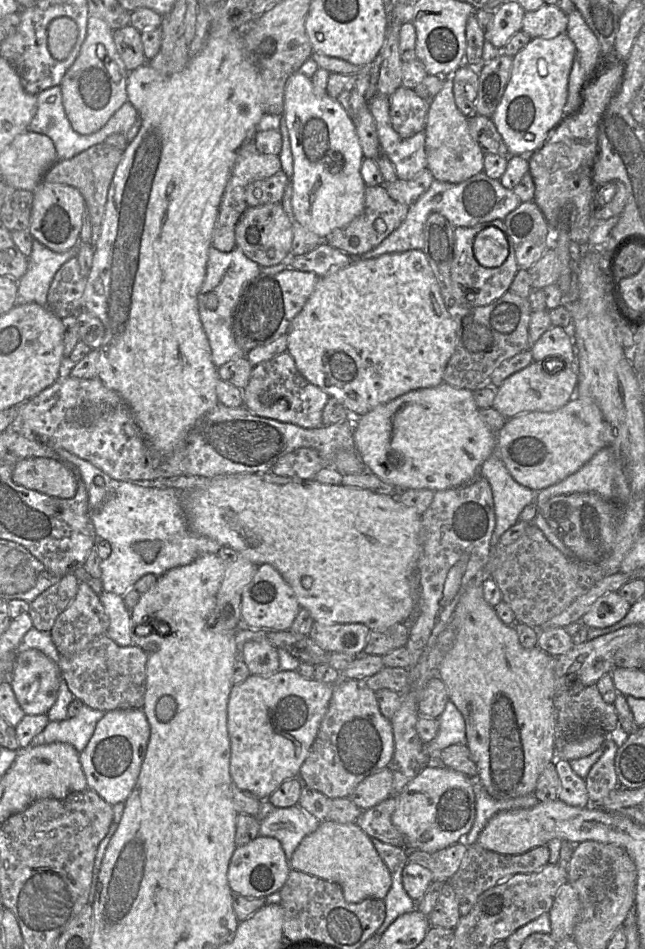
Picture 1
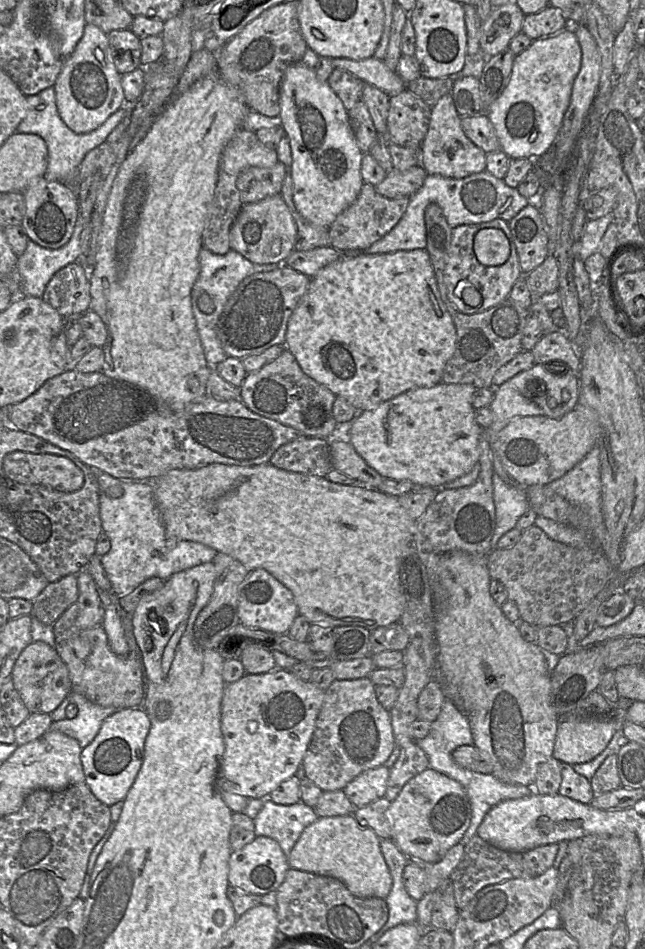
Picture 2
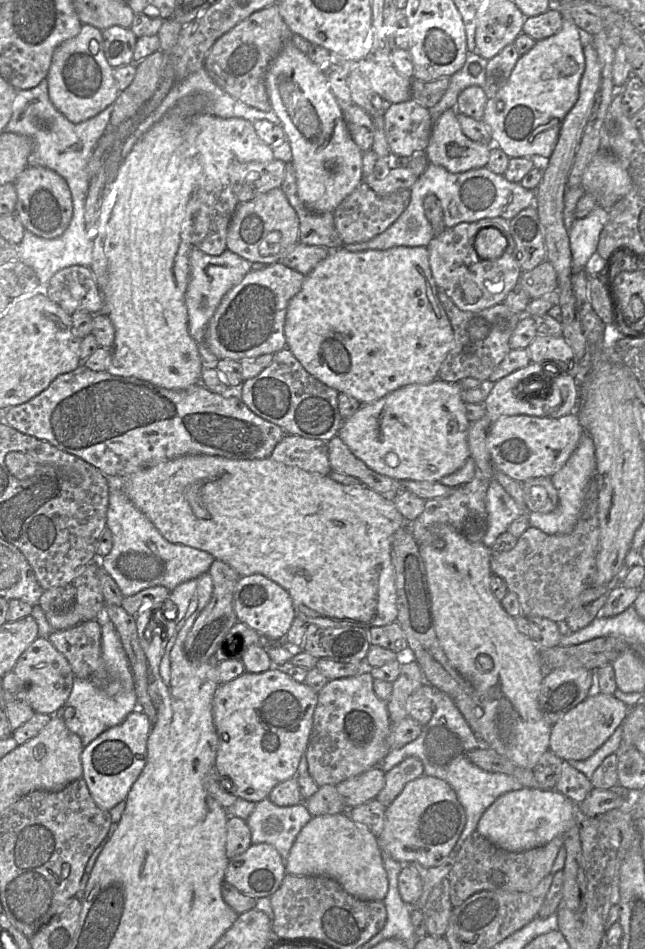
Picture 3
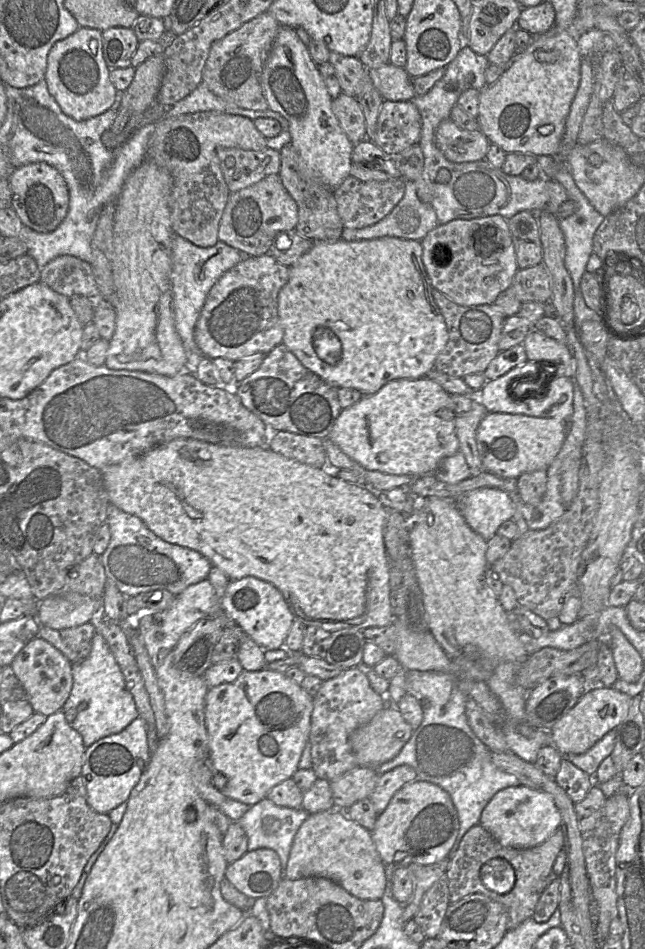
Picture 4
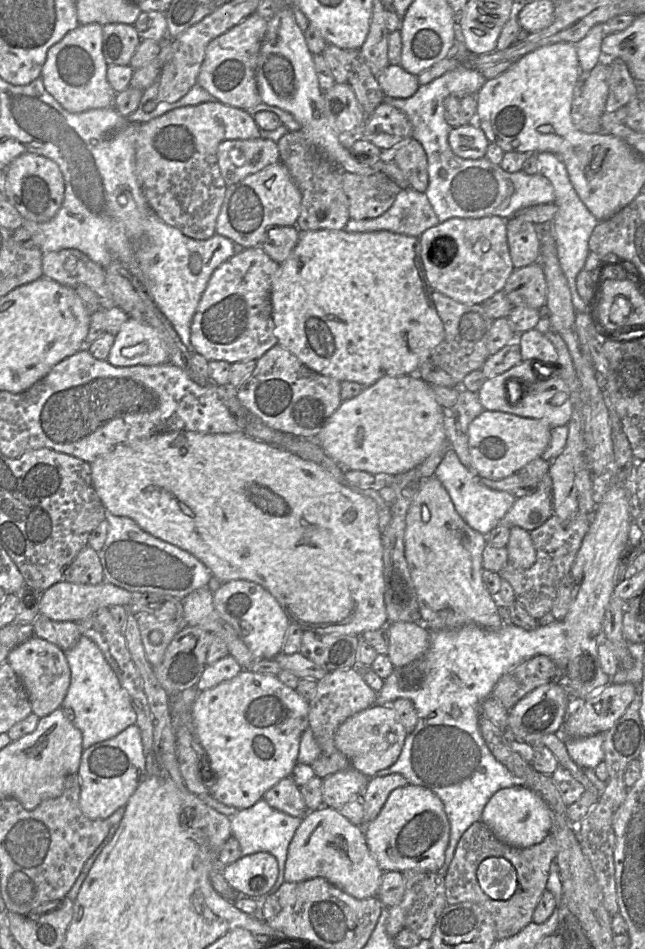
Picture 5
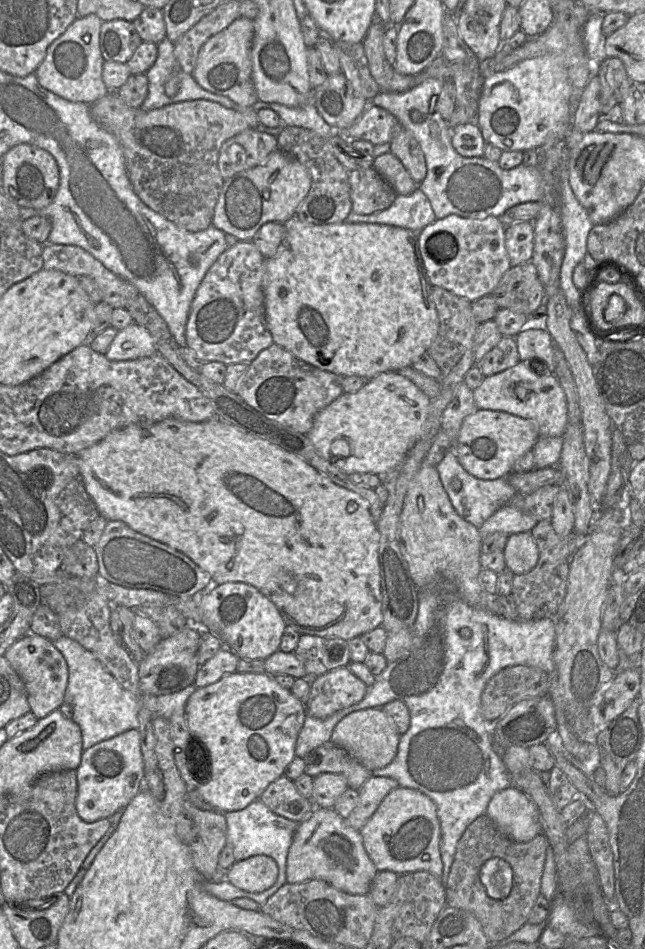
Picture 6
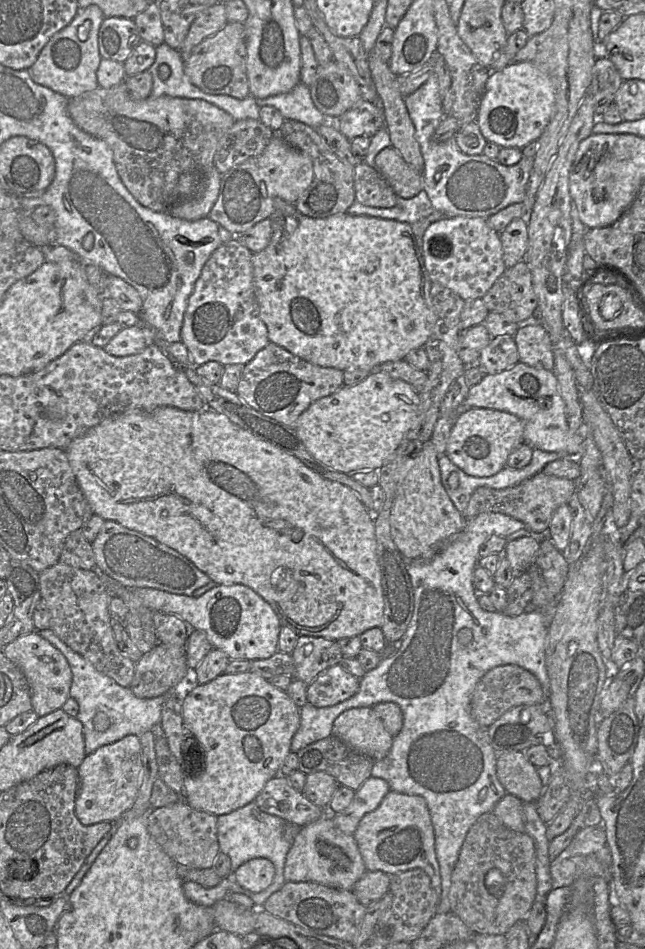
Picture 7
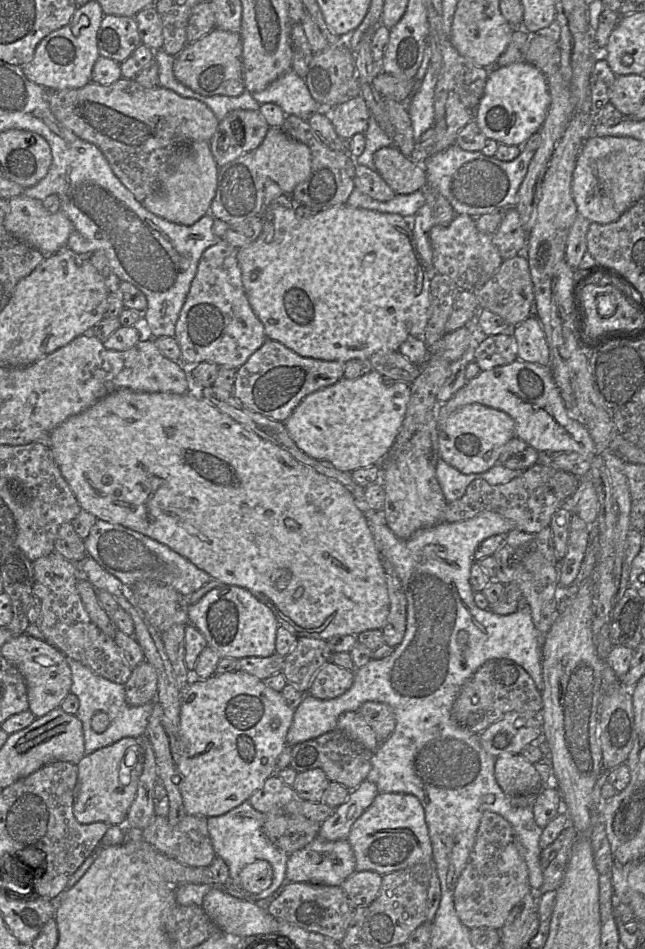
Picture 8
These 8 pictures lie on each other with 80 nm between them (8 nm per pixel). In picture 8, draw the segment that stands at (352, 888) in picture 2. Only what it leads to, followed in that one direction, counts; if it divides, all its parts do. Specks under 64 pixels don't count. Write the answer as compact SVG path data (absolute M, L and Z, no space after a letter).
M318 836L306 847L290 854L286 864L286 878L294 883L341 886L355 871L355 856L347 839L326 841Z

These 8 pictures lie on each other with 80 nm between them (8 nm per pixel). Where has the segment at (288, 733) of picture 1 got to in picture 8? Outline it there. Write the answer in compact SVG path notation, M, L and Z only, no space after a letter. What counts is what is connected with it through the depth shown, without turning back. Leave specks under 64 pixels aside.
M244 671L214 674L205 680L195 678L193 683L188 684L181 693L180 723L177 733L178 769L181 772L179 788L186 815L206 818L221 816L248 801L251 795L263 786L266 779L275 773L276 761L286 744L286 735L291 726L294 711L286 704L281 693L267 687L262 680Z

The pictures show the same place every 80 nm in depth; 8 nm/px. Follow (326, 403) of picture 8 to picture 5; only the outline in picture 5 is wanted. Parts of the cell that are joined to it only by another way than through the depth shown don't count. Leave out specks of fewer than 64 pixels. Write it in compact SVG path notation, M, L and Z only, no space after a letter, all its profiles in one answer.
M418 375L383 376L374 384L364 387L356 397L342 401L315 440L343 469L366 471L380 481L383 476L407 472L433 452L447 449L444 417L445 410L437 402L431 385Z

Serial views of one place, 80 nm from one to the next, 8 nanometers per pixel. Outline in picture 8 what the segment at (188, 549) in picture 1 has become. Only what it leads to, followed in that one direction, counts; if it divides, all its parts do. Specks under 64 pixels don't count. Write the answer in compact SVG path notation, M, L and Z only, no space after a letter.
M97 520L84 540L84 545L87 555L130 587L140 581L154 581L189 597L212 579L208 573L168 546L119 524Z

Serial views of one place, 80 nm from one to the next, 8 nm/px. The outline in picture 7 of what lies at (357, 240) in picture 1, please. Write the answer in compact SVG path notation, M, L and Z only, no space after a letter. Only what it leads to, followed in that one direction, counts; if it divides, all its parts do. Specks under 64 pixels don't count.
M361 162L354 166L355 200L379 208L391 208L397 195L375 166Z

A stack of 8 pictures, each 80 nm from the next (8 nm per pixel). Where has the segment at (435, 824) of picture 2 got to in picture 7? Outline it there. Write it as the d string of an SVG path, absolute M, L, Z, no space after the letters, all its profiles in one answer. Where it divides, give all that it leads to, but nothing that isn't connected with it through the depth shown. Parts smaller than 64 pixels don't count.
M390 790L380 805L360 820L353 837L367 871L382 871L392 876L415 868L423 869L440 901L442 882L435 852L435 835L423 797Z

